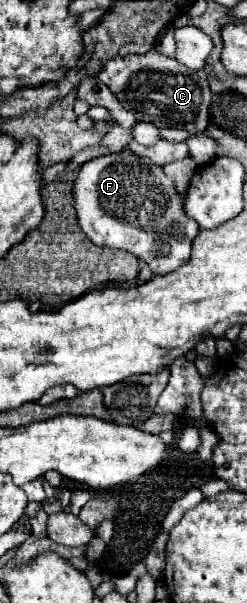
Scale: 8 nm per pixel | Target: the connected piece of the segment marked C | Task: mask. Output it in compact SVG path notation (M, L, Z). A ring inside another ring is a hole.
M150 49L146 55L114 57L98 73L98 79L112 89L128 111L140 111L146 115L146 121L152 121L158 127L174 127L196 133L204 131L208 125L208 109L212 101L208 81L186 65L180 65L176 59L160 55L156 49Z

